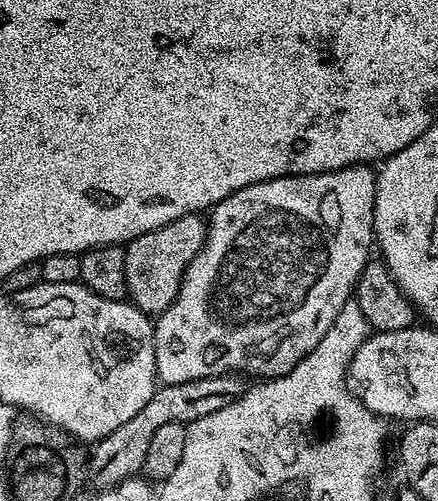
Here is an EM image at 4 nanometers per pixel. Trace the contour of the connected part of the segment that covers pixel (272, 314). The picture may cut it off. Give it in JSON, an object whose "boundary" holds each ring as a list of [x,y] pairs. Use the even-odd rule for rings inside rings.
{"boundary":[[[362,163],[349,165],[346,169],[330,173],[312,173],[311,175],[260,181],[227,195],[227,199],[214,205],[207,217],[203,247],[195,255],[195,259],[191,259],[181,280],[177,298],[173,300],[171,307],[167,307],[167,311],[159,314],[153,327],[158,382],[161,385],[191,383],[195,379],[218,377],[224,373],[234,375],[254,373],[257,376],[254,378],[272,379],[289,373],[308,353],[315,351],[315,347],[319,347],[319,339],[323,339],[323,335],[327,335],[331,323],[335,323],[335,315],[339,315],[343,303],[347,303],[354,296],[354,289],[360,273],[371,260],[369,248],[372,250],[375,245],[373,208],[375,207],[376,186],[376,172],[368,164]]]}

